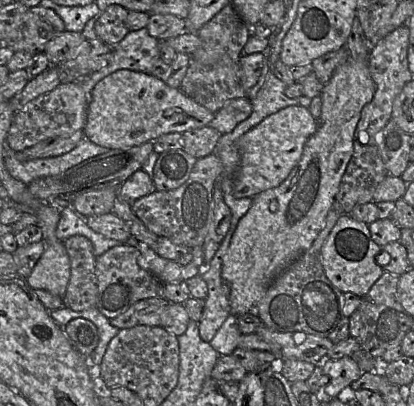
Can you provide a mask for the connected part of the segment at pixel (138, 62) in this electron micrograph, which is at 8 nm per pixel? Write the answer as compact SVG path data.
M147 28L130 31L123 40L114 45L113 57L108 66L89 75L76 77L74 83L82 87L90 103L94 87L106 76L121 69L151 74L153 64L158 58L160 40L152 37Z

